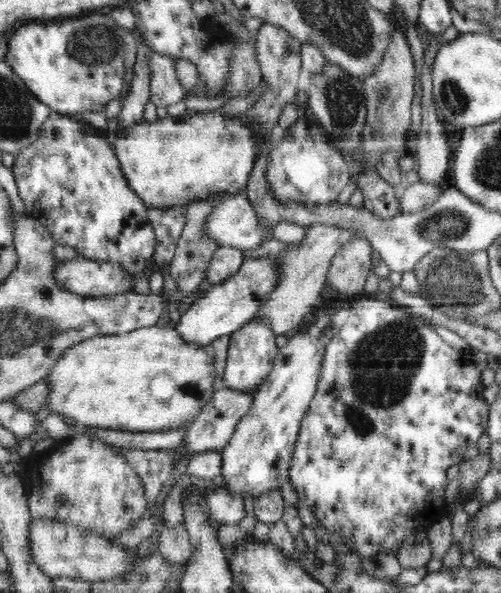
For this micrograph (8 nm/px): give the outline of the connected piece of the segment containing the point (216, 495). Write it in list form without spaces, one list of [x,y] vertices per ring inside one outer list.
[[[218,487],[210,493],[205,493],[205,504],[216,523],[236,527],[246,513],[243,499],[233,495],[227,487]]]

